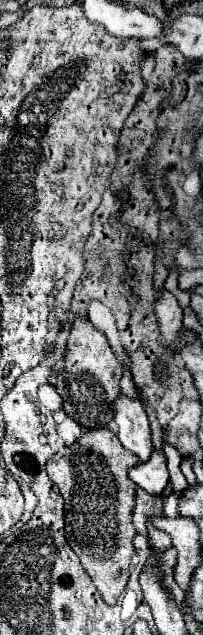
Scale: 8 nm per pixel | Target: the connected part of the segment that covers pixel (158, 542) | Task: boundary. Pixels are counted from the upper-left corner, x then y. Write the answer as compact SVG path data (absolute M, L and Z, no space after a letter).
M148 521L148 537L152 539L152 545L156 551L166 551L170 549L170 539L164 535L164 533L158 533L158 529L154 529Z

